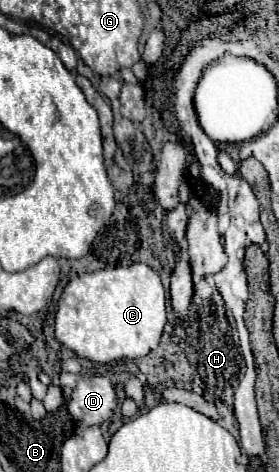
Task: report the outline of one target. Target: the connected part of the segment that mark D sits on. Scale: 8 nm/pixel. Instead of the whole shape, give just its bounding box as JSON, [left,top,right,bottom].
[68,375,116,427]

